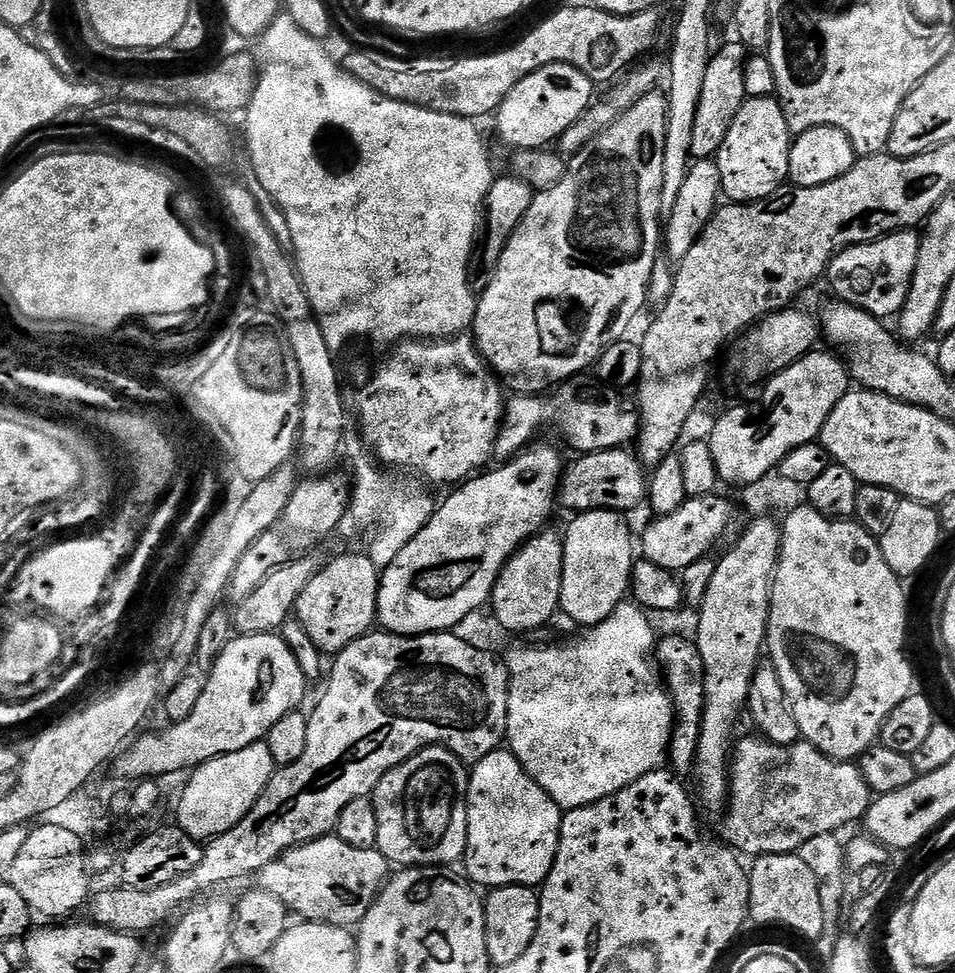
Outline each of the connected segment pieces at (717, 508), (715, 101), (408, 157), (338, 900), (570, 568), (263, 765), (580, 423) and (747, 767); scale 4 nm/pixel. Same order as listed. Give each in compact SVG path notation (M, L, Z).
M720 494L710 496L694 496L674 514L656 516L653 524L644 532L643 559L654 562L654 566L662 566L669 572L679 573L703 556L709 555L712 547L723 538L732 524L732 504L723 500Z
M731 42L724 49L717 51L712 57L710 66L706 66L706 82L702 82L702 94L698 98L698 106L692 123L690 150L696 160L711 160L726 142L726 130L730 130L730 122L734 122L734 114L744 105L747 97L744 66L746 49L739 42Z
M281 14L277 16L276 21L270 25L259 41L260 52L258 51L258 60L263 65L262 71L259 73L256 89L252 95L252 101L248 103L246 111L243 113L244 119L244 136L248 139L248 151L246 156L252 160L254 168L257 171L258 179L262 182L262 186L272 196L273 202L280 208L282 214L285 215L286 222L289 223L290 232L293 235L294 242L294 263L296 271L300 274L300 280L304 284L306 294L310 298L310 306L316 315L316 321L322 326L322 334L326 338L326 342L334 350L340 350L347 340L373 340L376 344L388 344L387 346L395 346L406 340L451 340L453 336L463 336L469 331L476 317L476 301L477 293L472 291L470 282L468 281L468 267L470 266L470 258L472 257L472 248L476 244L476 232L480 229L480 212L484 208L484 199L486 194L490 194L490 186L494 179L492 173L492 160L488 157L488 148L484 145L484 140L480 137L480 132L476 129L477 121L466 116L455 116L454 114L442 114L435 112L429 108L422 106L414 106L413 104L403 104L394 98L386 98L382 94L378 94L374 90L370 90L370 86L366 86L362 82L358 82L358 78L354 78L339 63L332 61L332 56L323 47L321 41L316 40L310 34L306 34L306 30L302 30L294 21L287 16Z
M334 834L320 836L308 844L300 844L296 848L284 852L270 866L266 866L254 876L255 883L274 898L282 898L289 913L296 912L301 921L313 924L333 924L339 928L355 929L362 922L362 918L370 910L376 900L376 895L384 887L390 875L390 862L377 848L359 848L342 842Z
M594 510L593 512L581 512L571 517L568 529L563 529L562 539L564 542L564 561L562 562L562 574L564 585L560 595L560 612L568 615L580 626L591 626L600 624L619 604L625 603L632 586L632 532L623 515L610 510Z
M266 742L251 744L242 750L234 750L234 754L222 754L218 758L207 760L199 768L191 769L187 777L188 785L176 808L175 823L183 832L190 834L190 838L201 842L226 834L238 826L246 814L250 814L277 770L274 754L270 754L270 746Z
M572 386L559 389L560 401L557 404L552 400L544 400L548 398L540 394L516 394L507 401L504 420L500 423L500 433L496 439L495 455L501 456L501 461L507 462L520 455L554 418L565 442L576 454L622 448L635 441L640 431L640 413L635 399L627 400L624 397L627 395L621 389L607 386L596 386L589 396L584 397L576 396L575 390L568 387Z
M753 734L734 744L734 767L730 772L730 799L723 817L728 831L727 843L745 857L755 858L770 854L799 853L810 838L818 834L839 833L847 824L863 821L872 804L872 787L862 778L855 763L832 760L807 742L795 744L772 744Z

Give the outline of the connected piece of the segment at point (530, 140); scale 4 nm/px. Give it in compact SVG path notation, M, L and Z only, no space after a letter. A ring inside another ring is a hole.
M551 64L534 70L500 103L494 113L496 132L514 150L544 150L555 145L592 103L594 85L582 70L569 64Z

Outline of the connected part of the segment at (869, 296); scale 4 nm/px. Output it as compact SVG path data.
M916 230L892 232L881 240L844 248L828 264L826 280L843 303L868 312L874 317L895 317L910 294L914 266L918 266L921 233Z

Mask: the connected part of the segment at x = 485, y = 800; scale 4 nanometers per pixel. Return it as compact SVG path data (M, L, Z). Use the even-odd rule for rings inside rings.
M511 750L486 754L486 758L476 761L468 777L468 849L464 851L462 861L463 867L468 867L467 879L484 890L511 884L543 885L554 866L560 845L561 815L562 810L552 801L550 794L526 774Z

